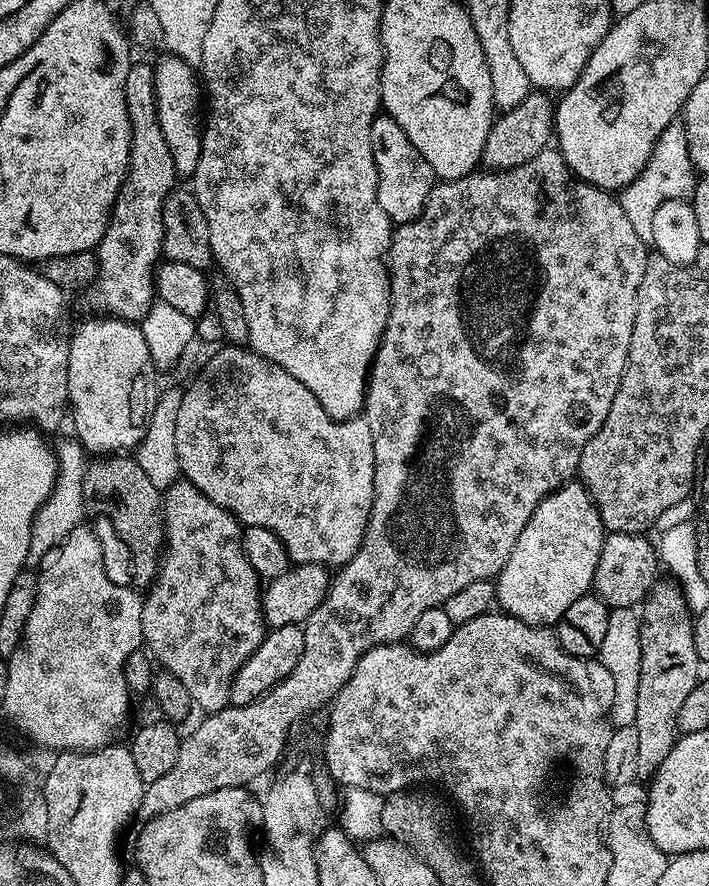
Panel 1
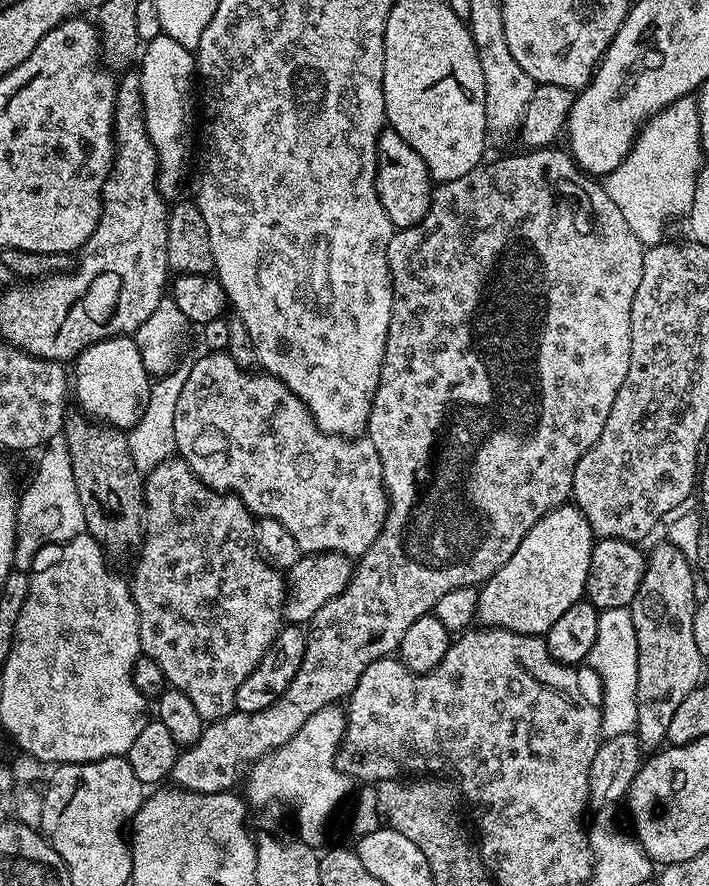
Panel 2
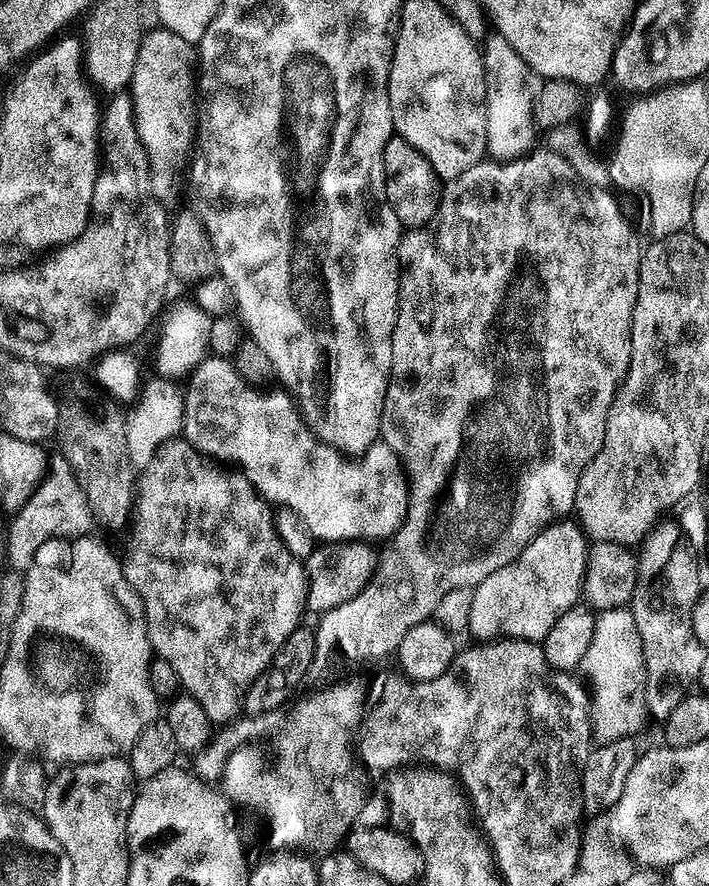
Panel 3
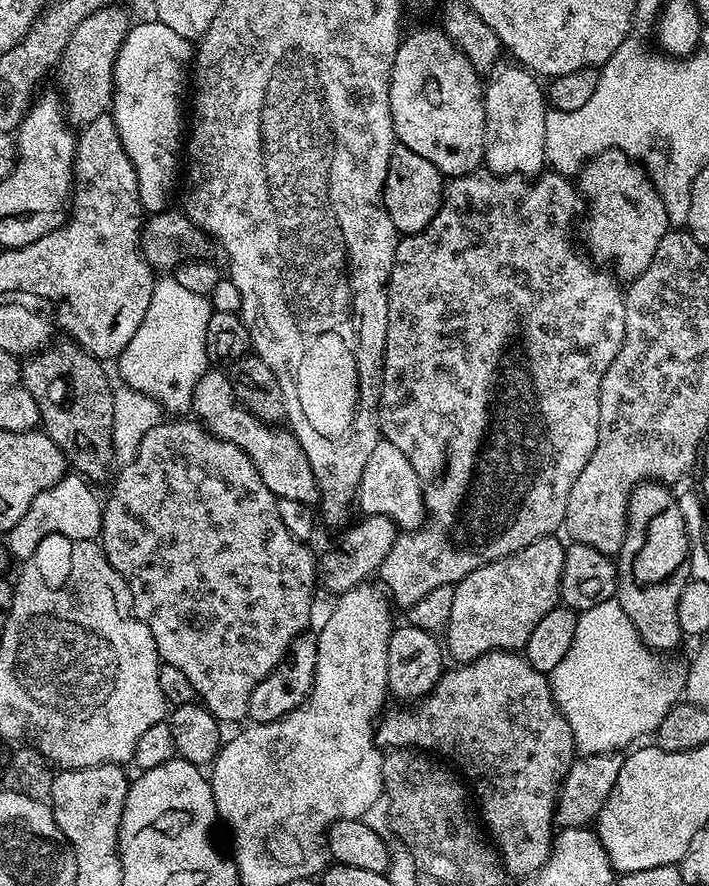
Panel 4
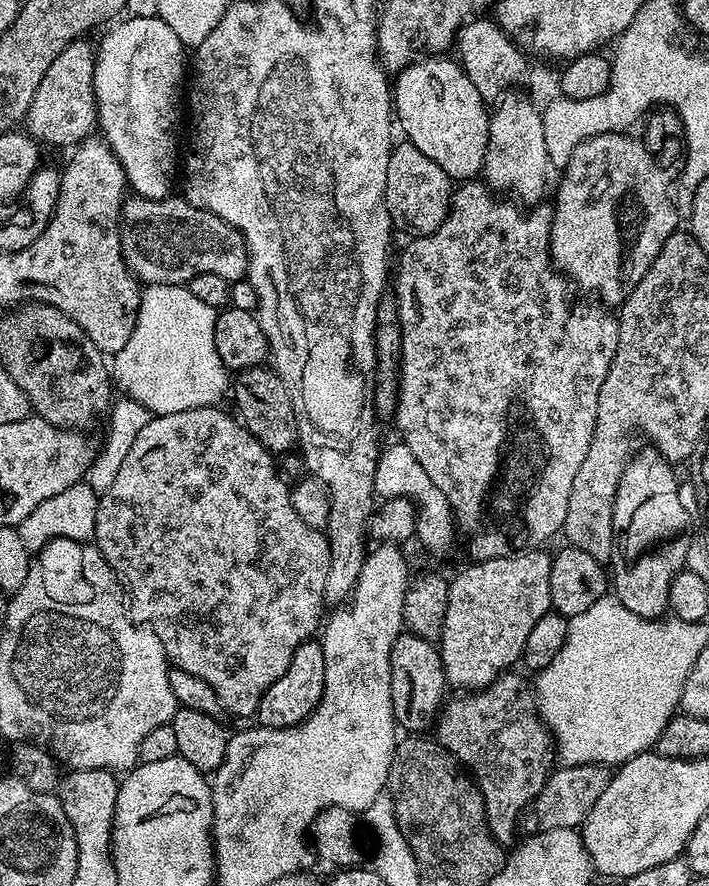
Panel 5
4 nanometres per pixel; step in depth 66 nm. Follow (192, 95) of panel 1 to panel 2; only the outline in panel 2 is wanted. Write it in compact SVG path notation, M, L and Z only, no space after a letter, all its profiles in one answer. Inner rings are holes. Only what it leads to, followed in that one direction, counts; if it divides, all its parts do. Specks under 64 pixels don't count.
M159 35L153 38L152 40L147 41L143 45L142 55L139 57L140 65L138 65L138 71L140 74L140 93L142 94L142 98L144 99L144 121L146 122L146 130L148 131L148 137L150 138L150 142L154 146L154 150L156 151L156 157L158 158L158 166L160 169L158 170L158 178L156 181L158 182L158 190L164 196L165 201L168 202L176 202L181 199L182 193L180 193L180 187L184 184L184 167L188 164L188 147L191 146L192 140L188 135L192 132L192 80L194 84L194 77L198 72L198 65L196 63L196 57L194 55L193 49L187 48L186 46L182 46L182 42L174 42L174 38L170 38L166 35Z

